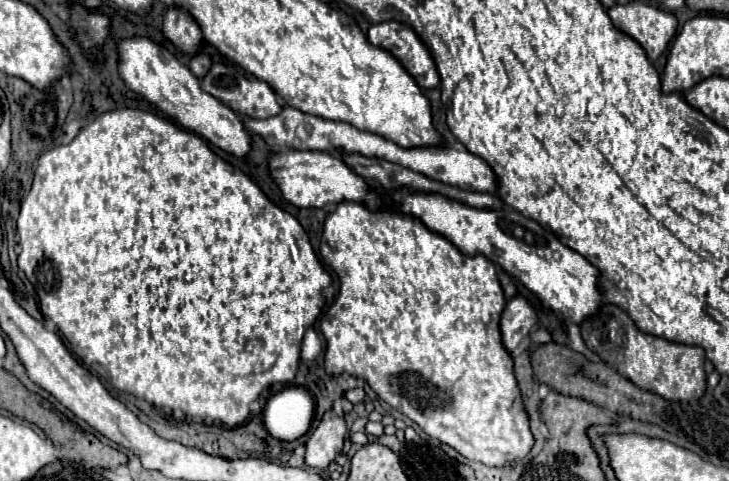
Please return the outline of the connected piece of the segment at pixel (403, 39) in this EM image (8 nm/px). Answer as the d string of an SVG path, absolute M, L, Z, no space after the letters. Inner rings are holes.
M389 20L373 24L367 36L373 46L389 50L421 88L427 90L439 84L439 72L435 62L431 60L431 52L413 28L397 20Z

